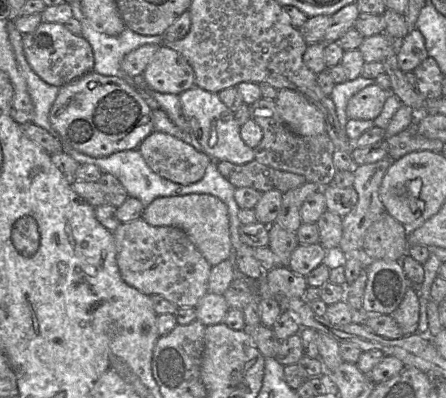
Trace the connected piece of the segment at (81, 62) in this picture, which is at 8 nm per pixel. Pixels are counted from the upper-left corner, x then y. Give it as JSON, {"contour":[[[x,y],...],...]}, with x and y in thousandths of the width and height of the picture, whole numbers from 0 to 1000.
{"contour":[[[92,55],[72,83],[49,85],[49,106],[67,168],[110,214],[137,221],[209,178],[206,118],[186,93],[161,85],[143,60]]]}

